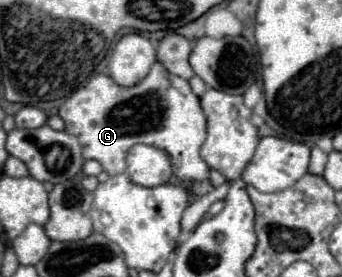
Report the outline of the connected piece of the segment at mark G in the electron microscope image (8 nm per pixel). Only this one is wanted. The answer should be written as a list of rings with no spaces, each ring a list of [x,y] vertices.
[[[113,45],[104,59],[99,63],[92,75],[85,81],[84,86],[78,87],[74,93],[64,101],[64,105],[60,107],[60,117],[66,123],[66,131],[70,135],[76,135],[80,145],[82,145],[82,155],[84,159],[94,159],[98,161],[104,171],[108,175],[118,175],[126,171],[126,153],[132,145],[136,143],[144,143],[144,145],[152,145],[160,151],[164,151],[174,167],[174,175],[182,181],[206,181],[210,177],[210,167],[206,165],[206,161],[200,157],[200,147],[206,139],[206,117],[204,111],[200,107],[200,99],[198,95],[194,95],[194,91],[190,89],[190,83],[182,77],[170,75],[166,71],[166,67],[162,63],[154,63],[148,77],[144,81],[140,81],[134,87],[120,87],[114,83],[114,79],[110,77],[110,55],[114,51]]]

